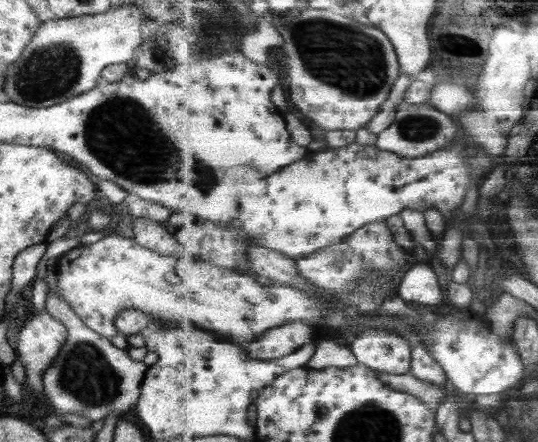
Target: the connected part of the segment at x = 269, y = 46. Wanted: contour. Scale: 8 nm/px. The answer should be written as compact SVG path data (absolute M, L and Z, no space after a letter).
M267 17L256 30L247 34L244 40L244 54L264 65L268 65L268 56L270 57L271 52L284 43L282 34L272 24L272 20Z

